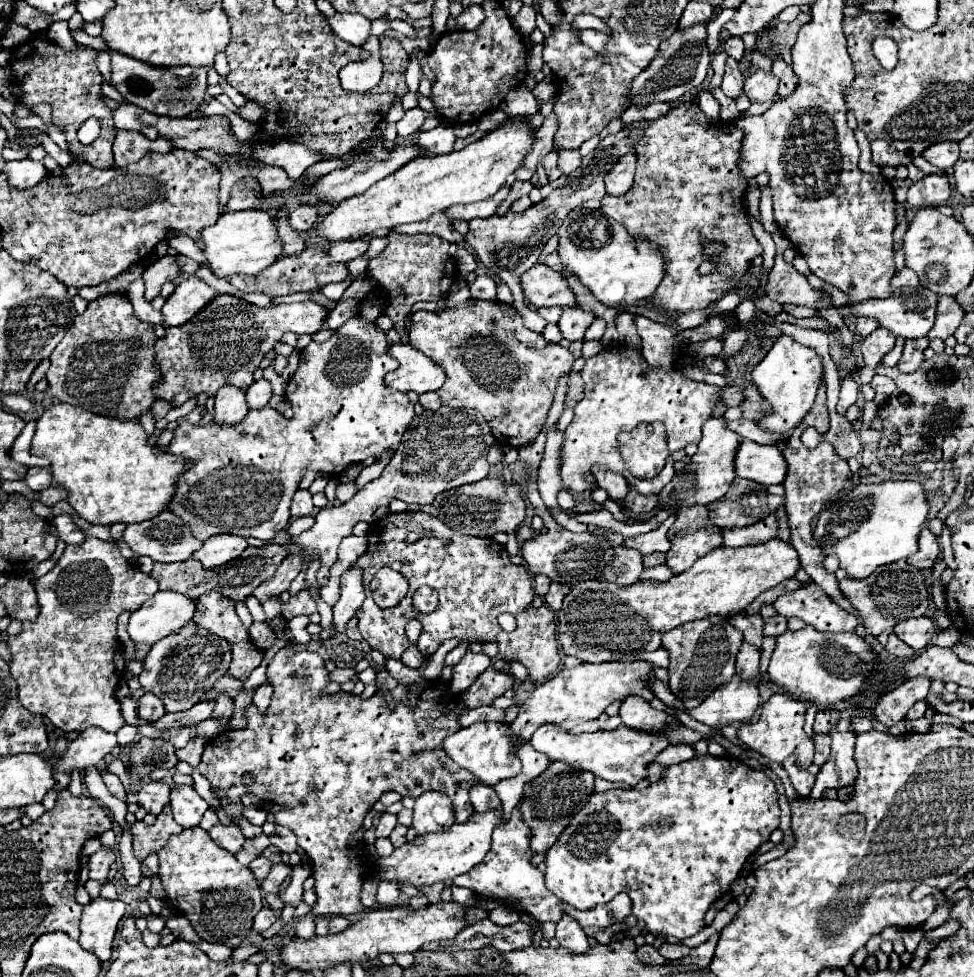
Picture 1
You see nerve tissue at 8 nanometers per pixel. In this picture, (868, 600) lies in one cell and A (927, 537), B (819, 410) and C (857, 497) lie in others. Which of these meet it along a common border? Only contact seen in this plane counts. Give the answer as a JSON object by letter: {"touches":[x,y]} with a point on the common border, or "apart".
{"A":{"touches":[915,566]},"B":{"touches":[850,604]},"C":{"touches":[875,570]}}

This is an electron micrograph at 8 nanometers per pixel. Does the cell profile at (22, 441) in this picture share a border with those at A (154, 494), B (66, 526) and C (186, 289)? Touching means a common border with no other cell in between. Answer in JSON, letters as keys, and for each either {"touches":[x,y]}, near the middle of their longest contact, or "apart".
{"A":{"touches":[30,447]},"B":"apart","C":"apart"}

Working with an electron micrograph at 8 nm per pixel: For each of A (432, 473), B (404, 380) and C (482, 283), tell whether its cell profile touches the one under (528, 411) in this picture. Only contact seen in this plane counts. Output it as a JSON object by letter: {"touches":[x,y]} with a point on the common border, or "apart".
{"A":{"touches":[479,413]},"B":{"touches":[434,360]},"C":{"touches":[484,299]}}

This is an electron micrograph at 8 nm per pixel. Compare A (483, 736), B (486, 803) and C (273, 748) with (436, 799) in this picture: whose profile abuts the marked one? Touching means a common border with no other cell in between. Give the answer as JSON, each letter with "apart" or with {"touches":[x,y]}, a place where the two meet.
{"A":"apart","B":"apart","C":{"touches":[447,795]}}

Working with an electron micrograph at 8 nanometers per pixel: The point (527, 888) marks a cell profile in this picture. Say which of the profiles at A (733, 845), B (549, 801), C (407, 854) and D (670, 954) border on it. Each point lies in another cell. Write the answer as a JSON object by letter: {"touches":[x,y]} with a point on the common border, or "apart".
{"A":{"touches":[590,907]},"B":{"touches":[528,828]},"C":{"touches":[490,844]},"D":"apart"}

